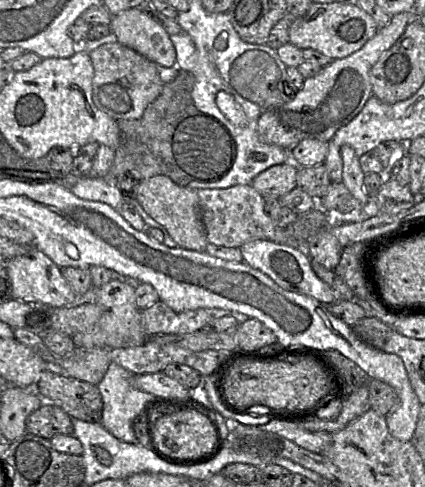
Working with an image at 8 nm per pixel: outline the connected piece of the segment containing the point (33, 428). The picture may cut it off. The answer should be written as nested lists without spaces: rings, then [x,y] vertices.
[[[49,401],[32,412],[25,422],[26,432],[50,440],[57,434],[73,435],[72,418],[59,406]]]

